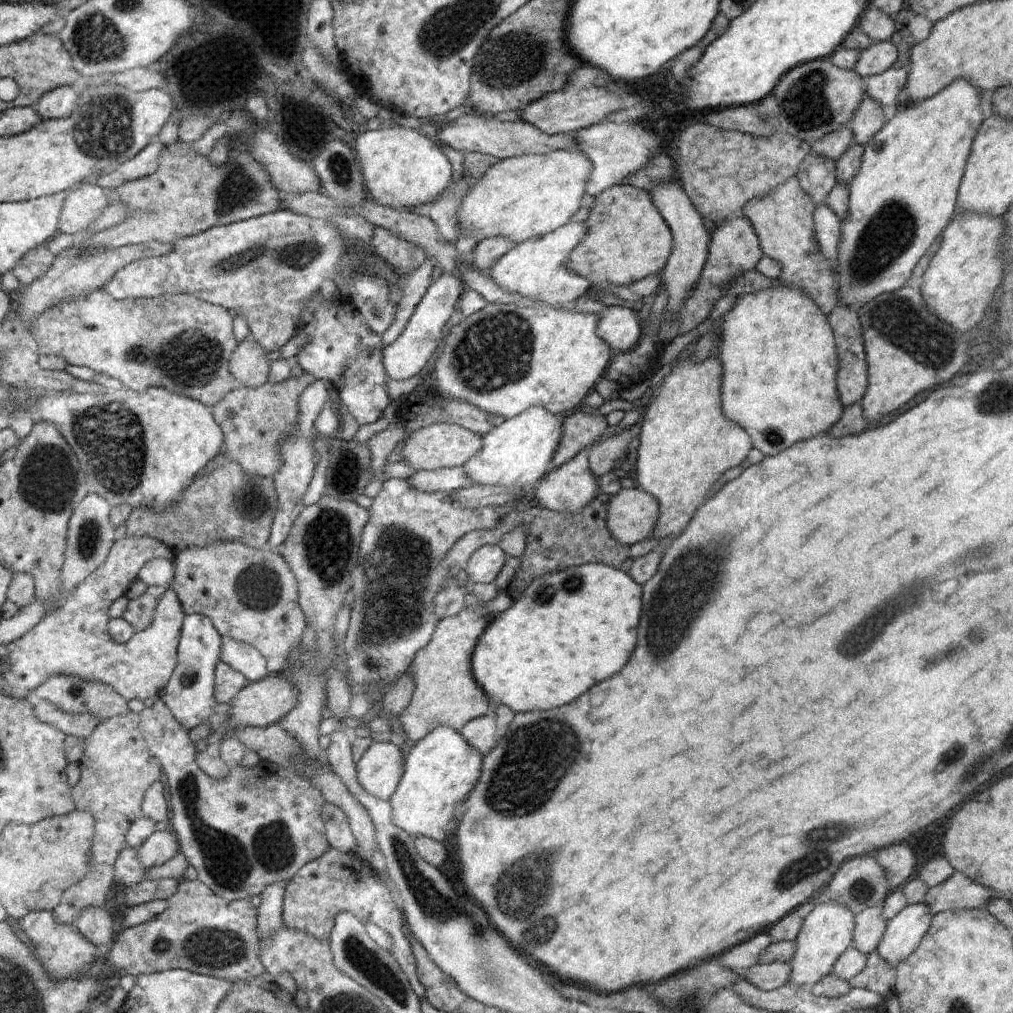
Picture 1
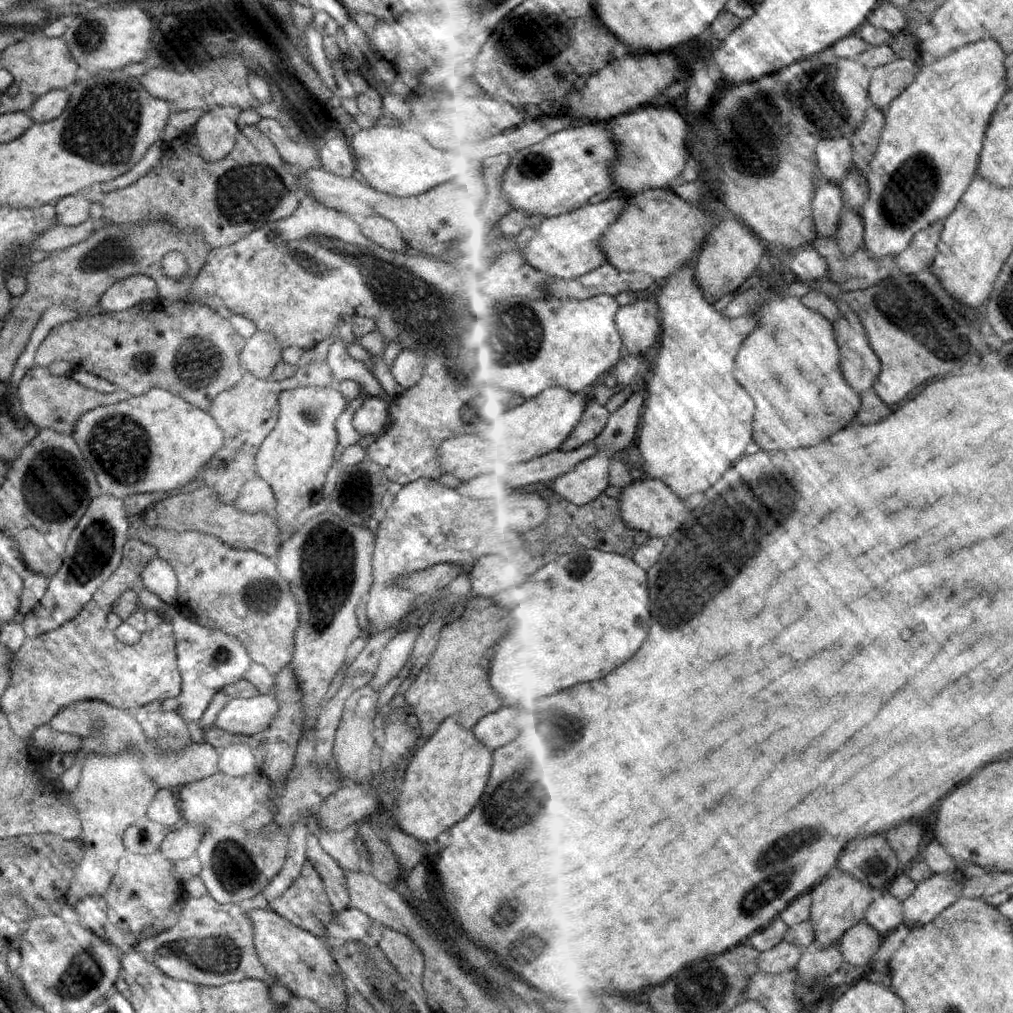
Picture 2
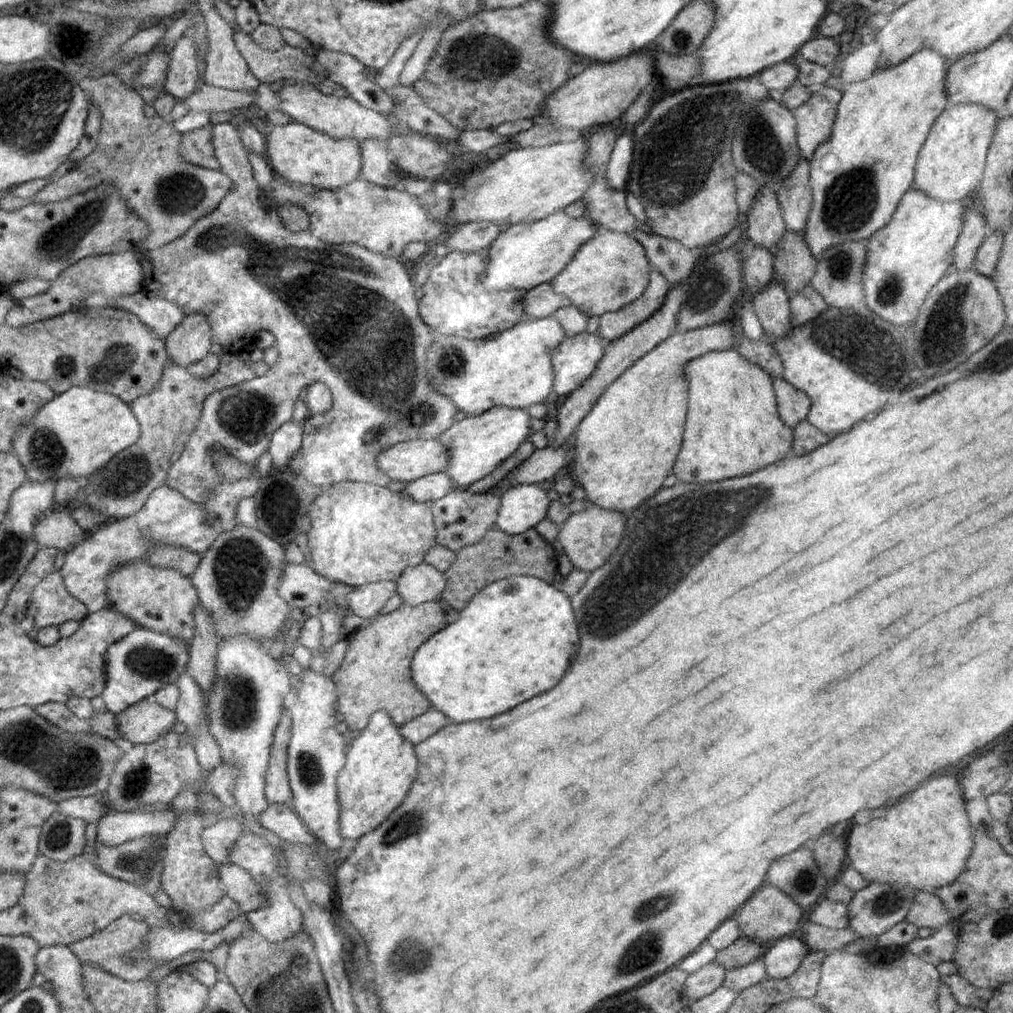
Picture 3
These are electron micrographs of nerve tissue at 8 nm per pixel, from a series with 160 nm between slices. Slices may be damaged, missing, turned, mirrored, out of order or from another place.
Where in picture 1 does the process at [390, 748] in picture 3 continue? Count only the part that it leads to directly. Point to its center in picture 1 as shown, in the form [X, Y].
[441, 771]

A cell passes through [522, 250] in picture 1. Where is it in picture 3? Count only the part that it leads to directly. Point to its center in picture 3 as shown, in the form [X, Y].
[524, 258]

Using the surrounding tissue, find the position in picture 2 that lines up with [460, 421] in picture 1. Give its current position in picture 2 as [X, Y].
[463, 431]

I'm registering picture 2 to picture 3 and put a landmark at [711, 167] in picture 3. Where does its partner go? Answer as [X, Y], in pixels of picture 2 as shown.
[789, 136]

